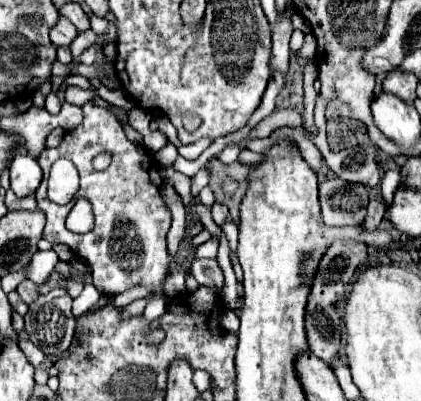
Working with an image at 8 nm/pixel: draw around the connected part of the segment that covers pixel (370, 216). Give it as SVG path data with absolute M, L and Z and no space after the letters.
M371 200L371 202L369 202L369 212L367 212L367 218L365 218L363 226L369 228L369 230L375 230L375 228L379 226L379 222L383 220L385 210L387 210L385 202L381 202L381 200Z

